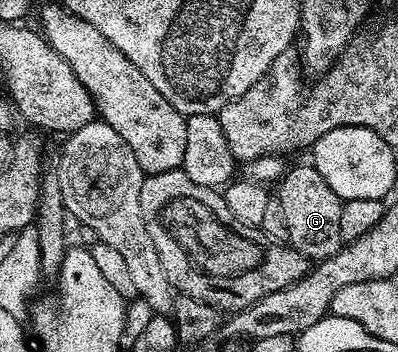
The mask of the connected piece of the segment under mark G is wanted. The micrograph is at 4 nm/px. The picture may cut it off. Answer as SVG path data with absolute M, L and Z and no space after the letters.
M310 163L298 165L295 169L287 168L276 188L276 196L284 207L288 223L288 244L314 263L338 254L344 244L340 235L343 200L336 195L336 191L332 191L332 187L328 187L328 183L324 183L320 171L316 171Z

